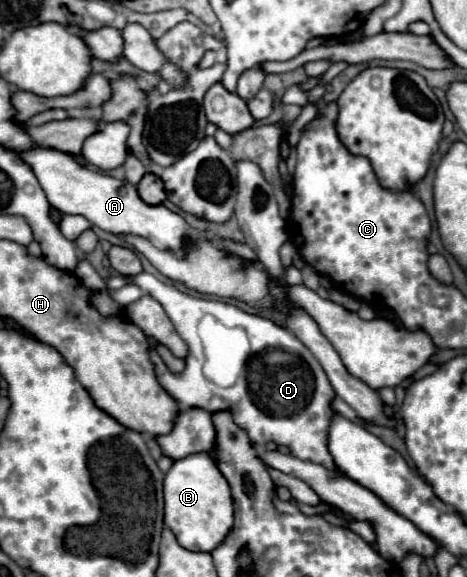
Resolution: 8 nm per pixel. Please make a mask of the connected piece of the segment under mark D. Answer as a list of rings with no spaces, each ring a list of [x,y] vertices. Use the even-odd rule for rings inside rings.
[[[145,271],[135,275],[133,281],[137,285],[141,285],[141,289],[145,293],[159,299],[165,313],[173,321],[177,333],[189,345],[185,369],[179,375],[175,375],[167,367],[163,367],[163,361],[159,359],[157,351],[149,349],[149,359],[155,367],[159,385],[179,405],[207,409],[209,413],[229,411],[233,421],[243,431],[247,431],[249,439],[255,441],[255,445],[267,445],[269,441],[273,441],[277,445],[287,445],[293,457],[323,465],[325,469],[329,469],[337,475],[343,475],[339,471],[337,463],[333,461],[333,455],[327,449],[329,427],[331,427],[331,419],[335,417],[335,411],[331,409],[335,391],[333,391],[323,367],[319,365],[319,361],[293,333],[289,333],[285,327],[277,325],[275,321],[271,321],[267,317],[247,313],[231,303],[187,295]],[[207,313],[215,315],[225,327],[243,327],[251,341],[251,353],[253,353],[255,361],[251,363],[249,371],[239,377],[235,387],[229,387],[229,389],[217,387],[215,383],[207,381],[207,377],[203,375],[203,365],[207,361],[207,355],[205,355],[203,341],[199,337],[199,321]]]

